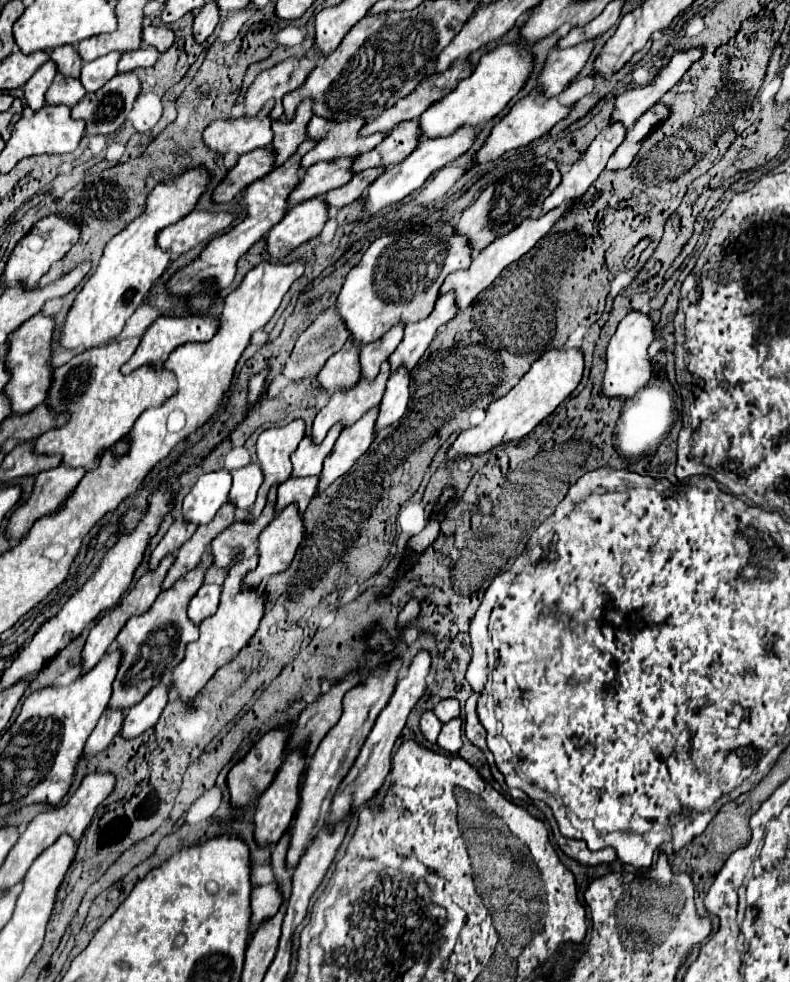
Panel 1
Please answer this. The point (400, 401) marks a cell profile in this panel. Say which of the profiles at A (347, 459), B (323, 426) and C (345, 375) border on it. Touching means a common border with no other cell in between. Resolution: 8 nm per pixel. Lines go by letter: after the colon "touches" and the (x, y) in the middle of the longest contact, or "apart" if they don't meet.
A: touches (376, 419)
B: touches (384, 389)
C: apart

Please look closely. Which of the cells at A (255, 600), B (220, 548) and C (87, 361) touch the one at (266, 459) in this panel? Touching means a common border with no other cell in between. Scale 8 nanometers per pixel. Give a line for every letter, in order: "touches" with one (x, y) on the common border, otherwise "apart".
A: apart
B: touches (264, 505)
C: apart

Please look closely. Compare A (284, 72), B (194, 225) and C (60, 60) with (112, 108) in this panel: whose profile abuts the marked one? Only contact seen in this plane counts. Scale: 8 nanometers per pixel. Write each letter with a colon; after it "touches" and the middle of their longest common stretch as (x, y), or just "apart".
A: apart
B: apart
C: apart

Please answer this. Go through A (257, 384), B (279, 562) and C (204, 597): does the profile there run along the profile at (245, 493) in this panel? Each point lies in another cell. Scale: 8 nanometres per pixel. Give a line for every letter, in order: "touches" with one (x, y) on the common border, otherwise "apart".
A: apart
B: apart
C: apart

